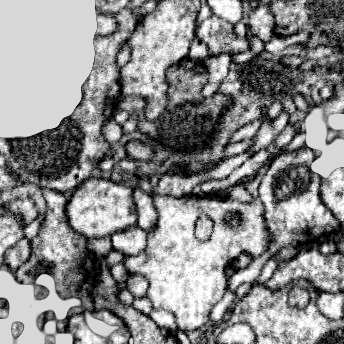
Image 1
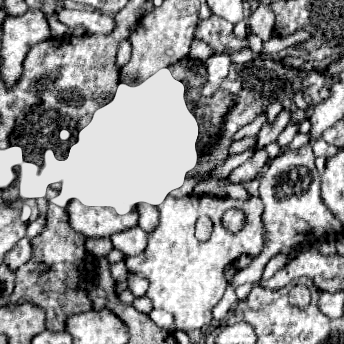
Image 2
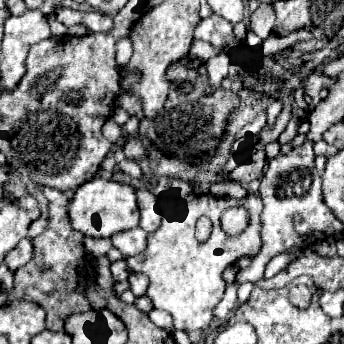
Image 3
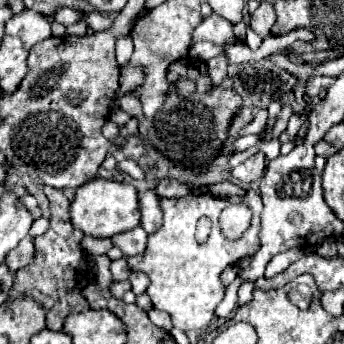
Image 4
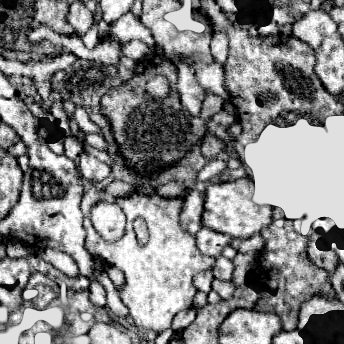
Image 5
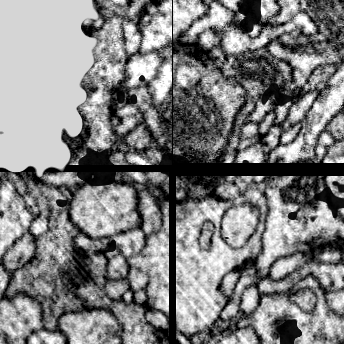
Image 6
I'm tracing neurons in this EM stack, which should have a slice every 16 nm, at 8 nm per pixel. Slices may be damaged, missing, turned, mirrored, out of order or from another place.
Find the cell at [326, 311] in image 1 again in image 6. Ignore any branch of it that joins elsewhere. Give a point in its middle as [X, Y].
[338, 302]

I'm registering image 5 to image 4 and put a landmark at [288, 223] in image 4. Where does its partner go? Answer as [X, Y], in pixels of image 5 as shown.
[55, 223]

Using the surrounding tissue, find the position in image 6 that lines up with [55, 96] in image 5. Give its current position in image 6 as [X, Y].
[288, 86]

